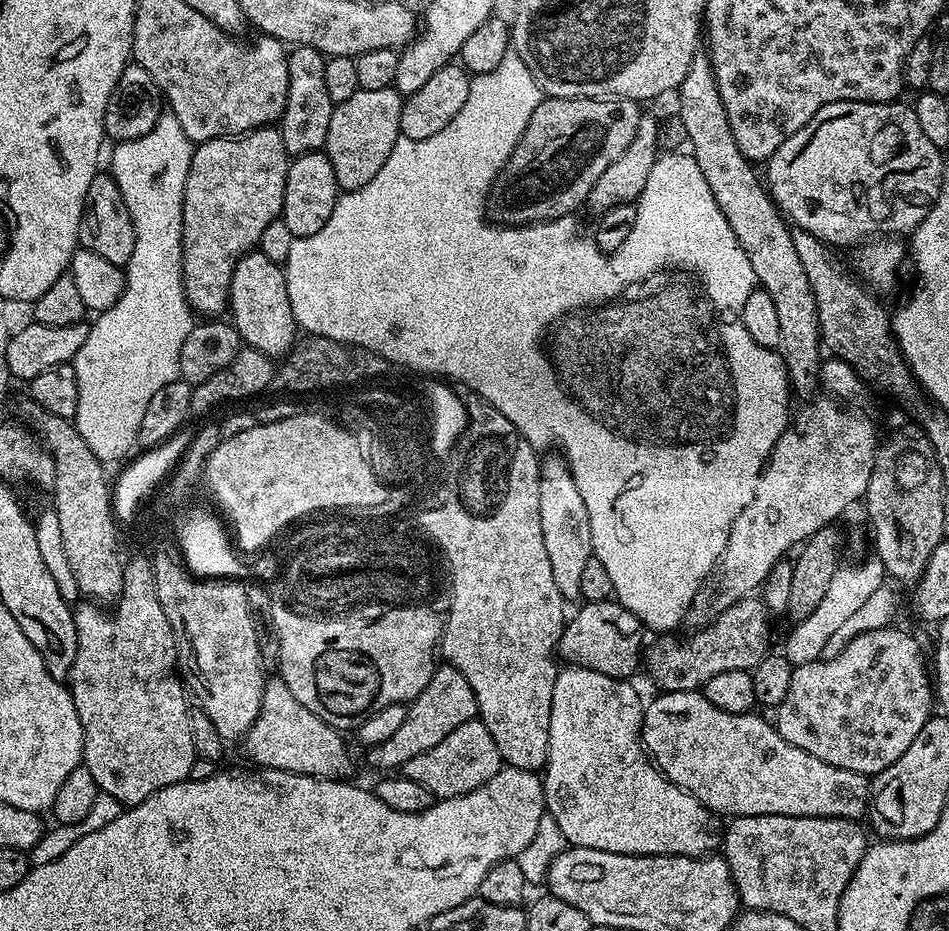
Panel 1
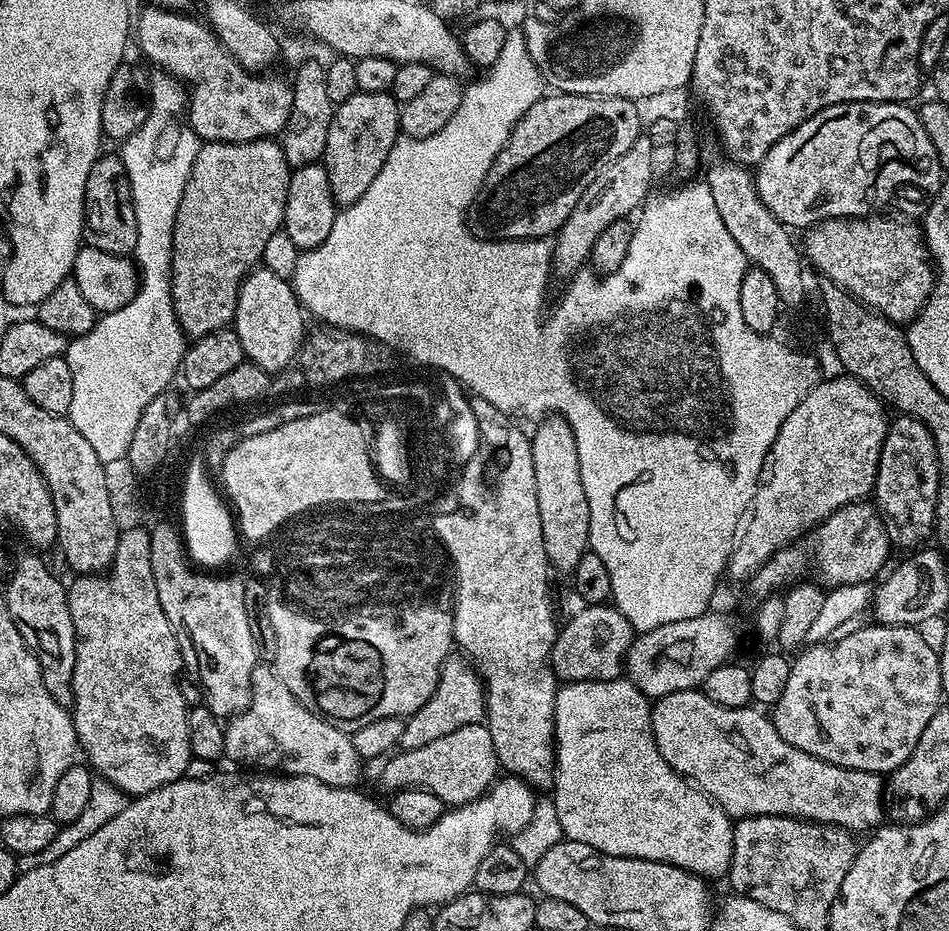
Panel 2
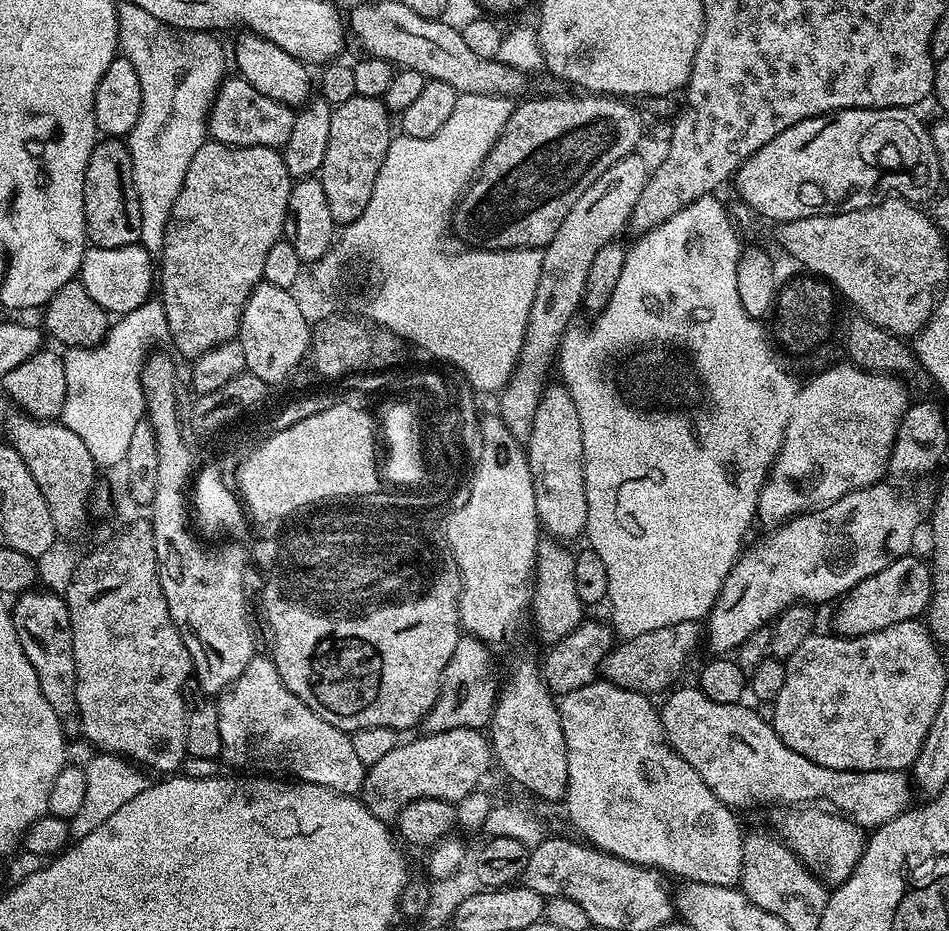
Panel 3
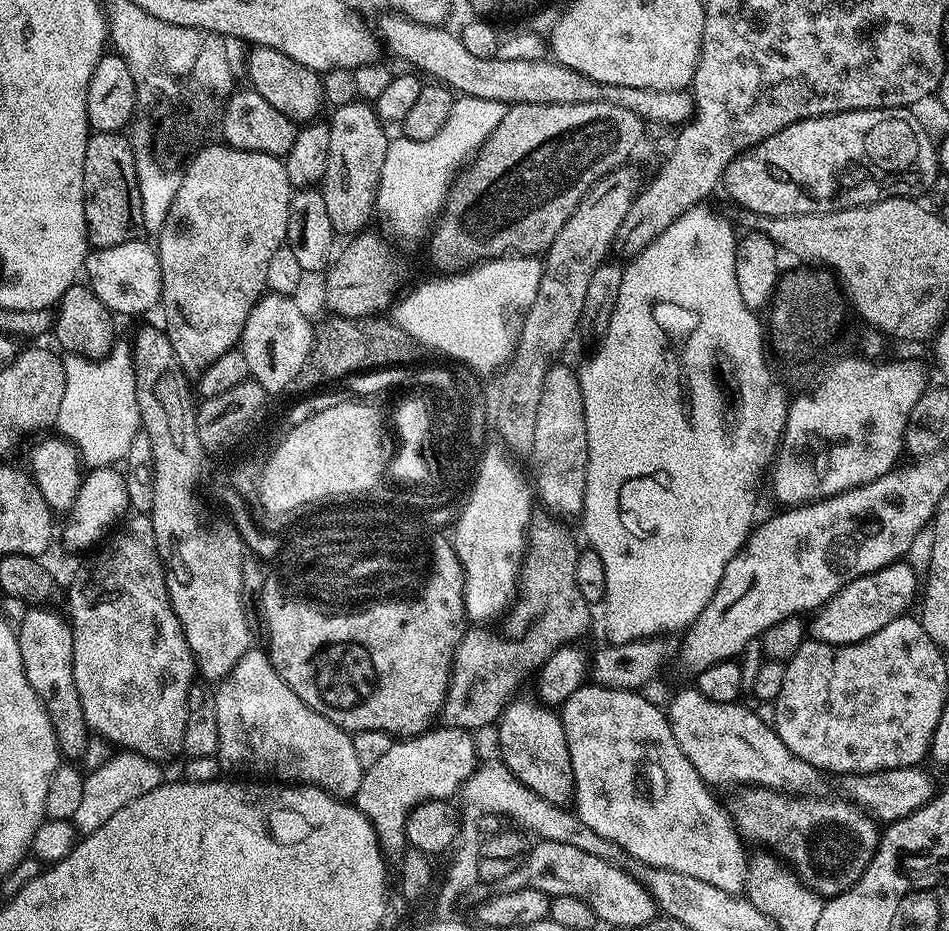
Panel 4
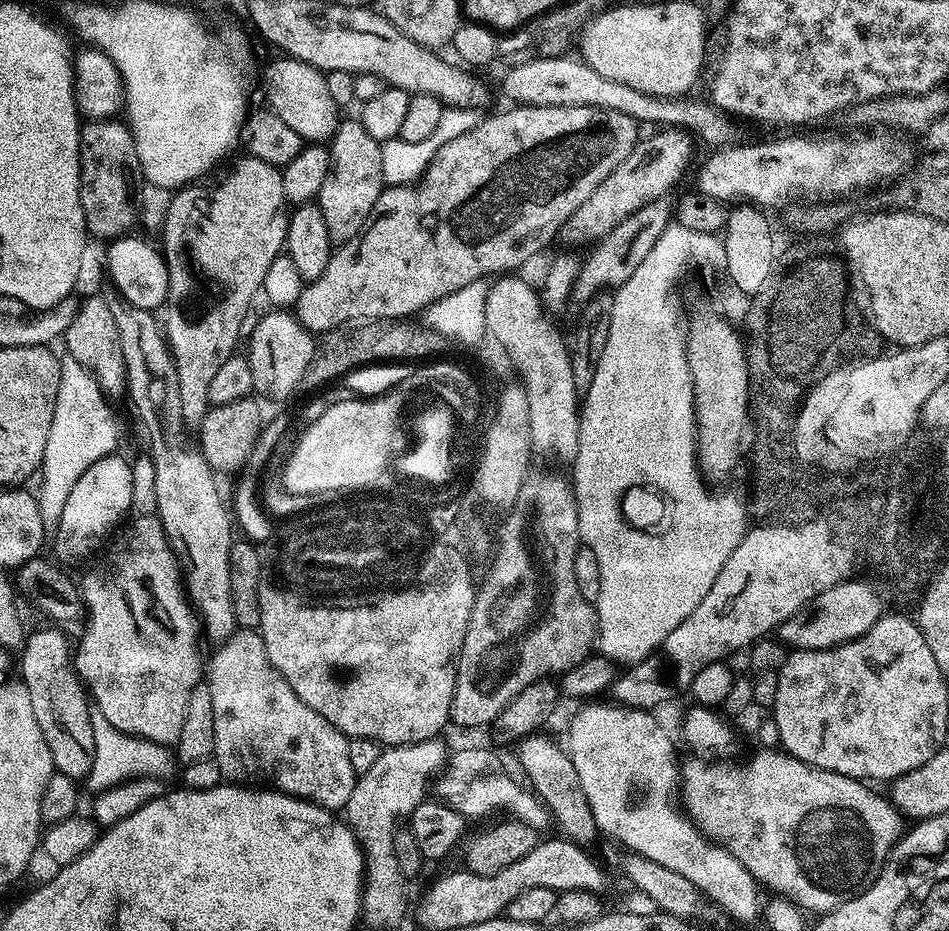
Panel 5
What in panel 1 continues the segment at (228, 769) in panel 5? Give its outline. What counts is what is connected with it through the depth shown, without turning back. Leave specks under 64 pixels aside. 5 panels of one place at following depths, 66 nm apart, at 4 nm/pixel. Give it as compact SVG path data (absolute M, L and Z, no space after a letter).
M273 678L264 685L258 718L254 718L242 745L253 765L299 776L317 776L323 780L344 780L351 777L348 775L352 772L352 756L340 736L343 735L322 722L318 714L310 714L310 710L290 694L290 686L286 686L284 680Z

